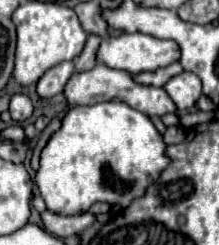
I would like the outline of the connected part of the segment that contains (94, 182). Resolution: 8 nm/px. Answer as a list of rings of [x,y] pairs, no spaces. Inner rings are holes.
[[[98,102],[88,106],[74,106],[66,112],[60,130],[50,136],[40,154],[40,168],[34,182],[48,210],[62,216],[76,216],[88,212],[96,202],[128,208],[132,200],[140,198],[140,194],[144,194],[144,190],[156,182],[156,178],[160,178],[160,172],[168,166],[168,162],[170,158],[166,156],[164,138],[146,114],[122,102]]]

